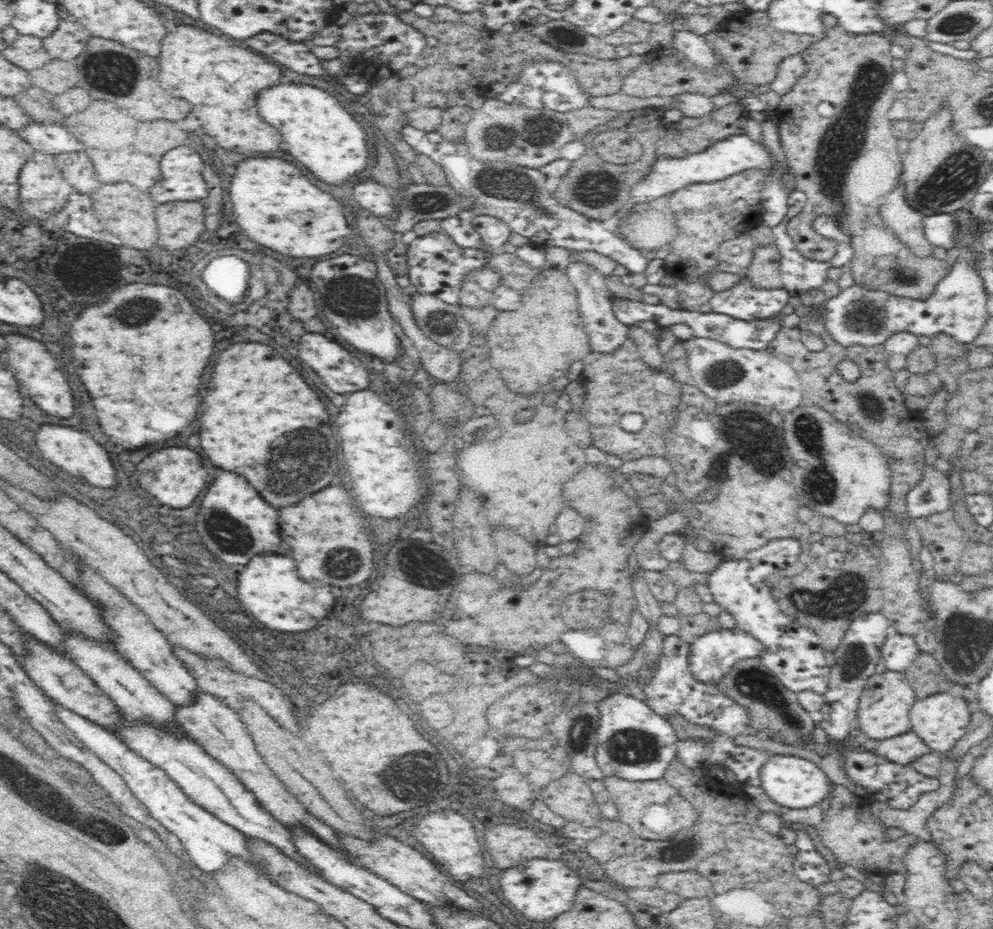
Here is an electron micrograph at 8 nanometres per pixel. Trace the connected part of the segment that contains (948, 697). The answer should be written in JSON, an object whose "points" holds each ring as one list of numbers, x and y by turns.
{"points":[[934,694,915,702,909,712,911,728,932,752,944,754,968,731,974,705,963,697,952,694]]}

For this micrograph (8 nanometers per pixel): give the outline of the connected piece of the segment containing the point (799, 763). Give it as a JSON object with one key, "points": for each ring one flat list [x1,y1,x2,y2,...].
{"points":[[774,755,761,766,760,781,770,800,789,808,810,808,822,802,830,794,831,780,816,763,794,755]]}

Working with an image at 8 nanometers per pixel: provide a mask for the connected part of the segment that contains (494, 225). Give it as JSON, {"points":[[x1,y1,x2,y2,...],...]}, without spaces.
{"points":[[479,214,478,216,475,216,471,220,469,226,477,226,474,229,479,232,481,236,481,250,485,253,487,264,488,256,501,250,502,245,507,242,510,228,506,226,505,222,487,214]]}

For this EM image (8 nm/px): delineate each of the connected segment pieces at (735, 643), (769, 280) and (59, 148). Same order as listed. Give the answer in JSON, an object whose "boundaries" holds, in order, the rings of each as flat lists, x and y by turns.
{"boundaries":[[[740,628,732,630,720,629,715,632,702,632,692,644,690,644,690,669,696,680,704,683,718,682,723,676,730,672,733,664,742,659,760,656,765,652,762,643]],[[770,240,753,249,753,259,745,276,756,288,782,289,780,260,780,249]],[[32,120,18,134,38,152,56,156,78,150,84,151,84,144,74,137,73,132,58,123,43,124]]]}

